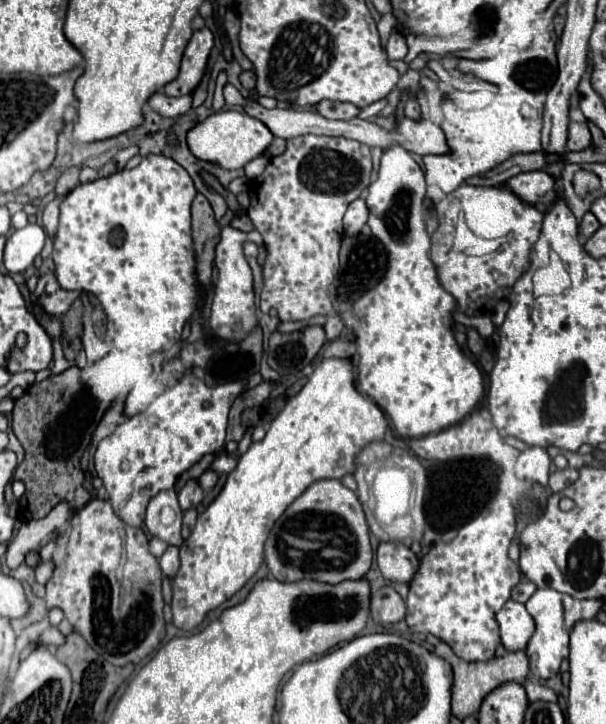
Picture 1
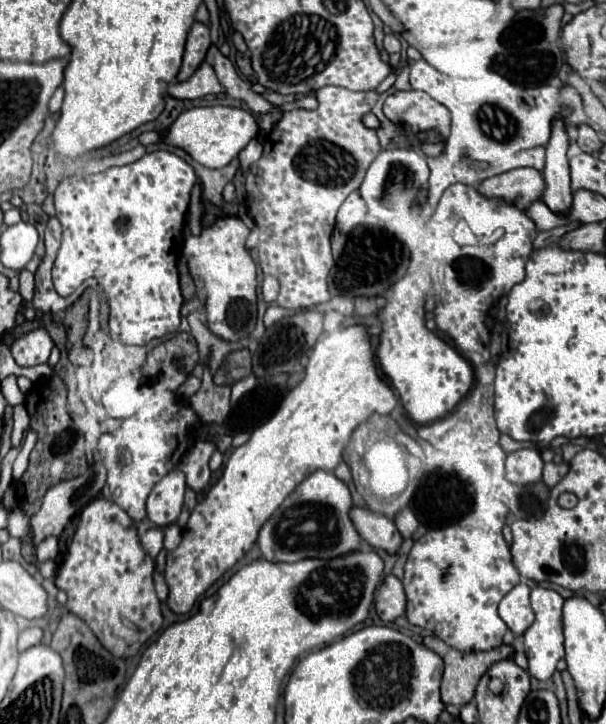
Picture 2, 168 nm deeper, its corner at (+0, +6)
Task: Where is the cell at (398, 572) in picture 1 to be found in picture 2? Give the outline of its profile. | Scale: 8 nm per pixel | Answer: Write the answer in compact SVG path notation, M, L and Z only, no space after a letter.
M353 506L349 516L351 516L351 522L355 524L355 530L359 532L359 536L371 548L377 548L377 550L381 548L381 550L387 550L389 554L393 554L397 548L401 548L401 534L387 516L377 514L369 508L359 508L359 506Z

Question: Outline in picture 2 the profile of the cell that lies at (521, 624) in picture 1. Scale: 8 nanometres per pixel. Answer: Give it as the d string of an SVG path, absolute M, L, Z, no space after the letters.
M519 582L511 592L503 596L499 602L499 616L507 624L507 628L513 634L523 634L533 624L533 610L529 604L529 592L531 588L523 582Z

